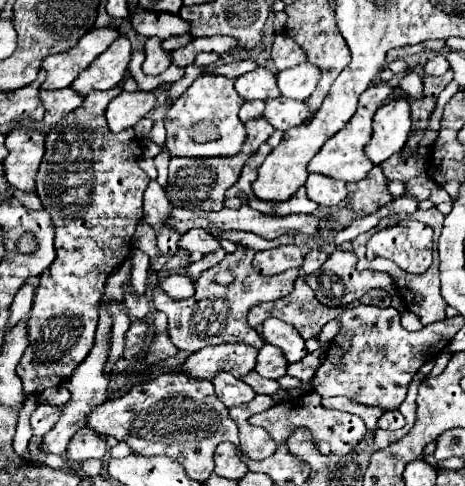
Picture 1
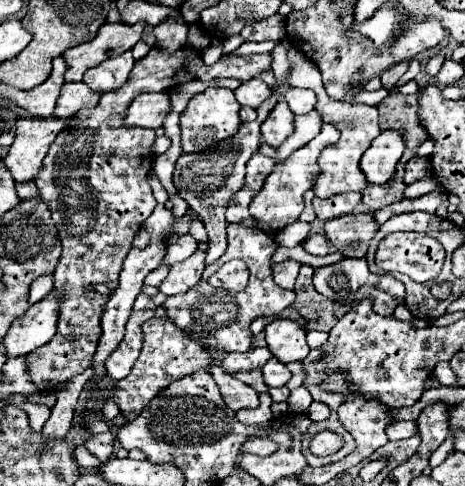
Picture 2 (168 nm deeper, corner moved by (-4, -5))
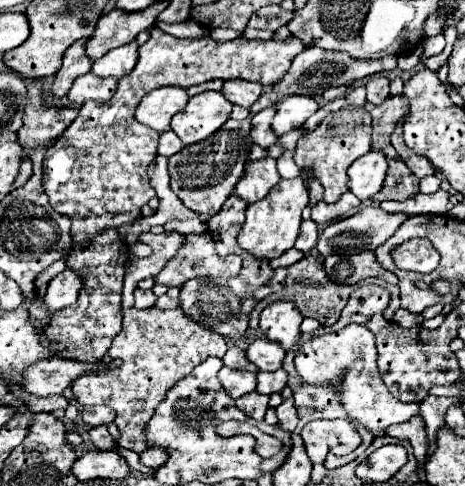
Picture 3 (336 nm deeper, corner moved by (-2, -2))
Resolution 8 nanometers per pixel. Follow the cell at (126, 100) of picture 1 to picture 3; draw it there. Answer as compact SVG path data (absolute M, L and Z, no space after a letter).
M177 86L157 88L141 100L141 104L137 106L135 118L137 118L137 122L141 122L157 132L165 132L165 130L169 130L171 118L177 112L181 112L187 102L189 102L189 96L187 96L185 88L177 88Z

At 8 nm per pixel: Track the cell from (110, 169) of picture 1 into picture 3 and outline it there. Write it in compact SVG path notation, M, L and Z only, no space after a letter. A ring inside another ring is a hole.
M155 26L151 38L139 48L137 66L119 80L115 96L107 102L89 100L79 108L79 116L47 150L43 162L43 192L49 196L49 204L57 212L67 214L73 222L73 248L67 256L67 264L85 272L85 284L95 284L95 288L85 286L81 290L79 302L51 314L47 338L65 342L65 346L69 346L67 358L99 362L107 354L113 338L121 332L121 290L129 248L117 236L115 226L137 220L141 208L155 196L147 168L157 156L159 132L135 120L135 108L141 98L161 86L189 88L215 78L241 78L273 86L287 74L293 58L303 50L303 42L295 36L287 40L237 38L229 42L217 42L211 36L177 40ZM85 240L93 242L83 250L81 244Z

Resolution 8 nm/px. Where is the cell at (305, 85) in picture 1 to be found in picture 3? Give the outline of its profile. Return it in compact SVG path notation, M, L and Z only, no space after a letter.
M289 96L289 98L283 98L275 108L277 108L277 114L271 120L271 128L277 136L283 136L303 126L303 122L317 112L319 104L309 96Z

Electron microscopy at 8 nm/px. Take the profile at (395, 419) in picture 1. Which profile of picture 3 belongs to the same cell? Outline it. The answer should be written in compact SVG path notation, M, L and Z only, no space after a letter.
M413 416L411 420L407 420L403 424L393 424L393 426L389 426L389 430L385 430L385 434L393 436L393 438L409 440L411 446L413 446L413 454L417 458L419 468L425 466L429 440L427 440L427 434L425 434L425 420L421 416Z

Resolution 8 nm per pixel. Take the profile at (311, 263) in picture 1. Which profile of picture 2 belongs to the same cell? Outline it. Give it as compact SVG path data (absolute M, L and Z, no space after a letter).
M321 233L311 235L311 237L309 237L309 239L303 243L303 247L305 247L309 253L319 255L319 257L323 257L323 255L327 255L327 253L329 253L327 239L325 239L325 235L321 235Z

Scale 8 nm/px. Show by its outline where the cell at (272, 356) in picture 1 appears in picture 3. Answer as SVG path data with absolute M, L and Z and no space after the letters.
M283 368L277 372L259 372L257 380L257 392L271 396L287 386L287 372Z

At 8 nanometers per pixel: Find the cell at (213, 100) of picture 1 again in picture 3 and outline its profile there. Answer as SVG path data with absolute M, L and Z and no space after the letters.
M203 92L193 96L187 106L171 120L171 130L185 146L205 140L219 130L231 114L233 104L221 92Z

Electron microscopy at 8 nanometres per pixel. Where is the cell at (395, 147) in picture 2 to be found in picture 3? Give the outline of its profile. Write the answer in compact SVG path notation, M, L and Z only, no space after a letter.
M371 150L365 156L361 156L357 162L353 162L353 166L349 166L347 186L363 202L381 190L385 174L387 174L385 156L381 152Z

